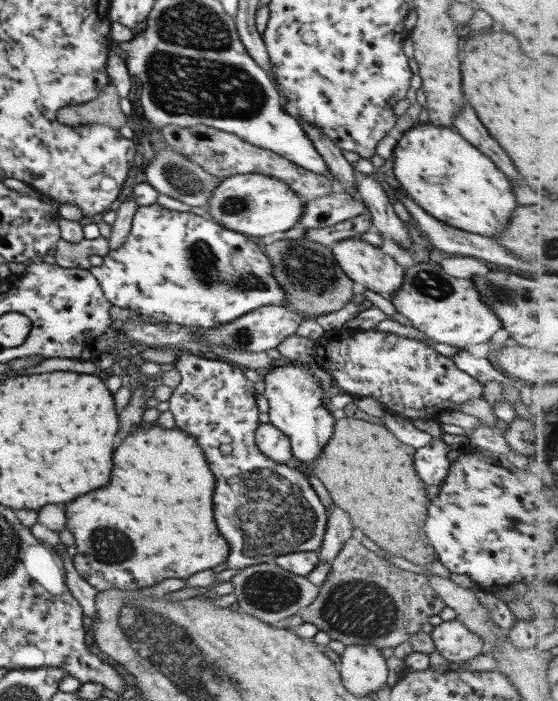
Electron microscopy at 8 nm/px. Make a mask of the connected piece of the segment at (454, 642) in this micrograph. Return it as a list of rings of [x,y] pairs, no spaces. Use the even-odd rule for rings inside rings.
[[[443,621],[434,626],[431,638],[435,650],[446,660],[454,664],[468,663],[484,654],[487,650],[485,642],[474,632],[470,632],[460,621]]]

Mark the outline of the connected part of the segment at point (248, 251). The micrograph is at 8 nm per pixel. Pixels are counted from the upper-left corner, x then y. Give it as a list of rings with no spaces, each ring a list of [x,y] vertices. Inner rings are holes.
[[[158,203],[139,206],[130,230],[122,247],[110,249],[99,267],[89,267],[113,306],[165,323],[209,329],[238,319],[256,308],[286,305],[284,290],[272,273],[271,260],[247,235],[227,229],[206,216],[171,211]]]

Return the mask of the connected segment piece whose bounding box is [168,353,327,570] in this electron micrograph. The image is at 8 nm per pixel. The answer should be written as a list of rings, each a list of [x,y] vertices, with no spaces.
[[[192,353],[178,355],[175,368],[181,374],[181,382],[168,399],[169,410],[174,415],[176,427],[196,438],[204,452],[204,458],[208,460],[208,468],[216,478],[214,520],[218,524],[218,530],[226,538],[225,542],[230,546],[224,568],[244,569],[275,562],[280,555],[320,550],[327,528],[324,505],[304,473],[298,468],[290,468],[270,460],[256,446],[256,429],[261,424],[258,420],[260,411],[254,383],[246,378],[244,369],[226,360],[199,357]]]

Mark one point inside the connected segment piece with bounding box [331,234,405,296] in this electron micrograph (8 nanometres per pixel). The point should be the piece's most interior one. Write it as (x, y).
(362, 262)

